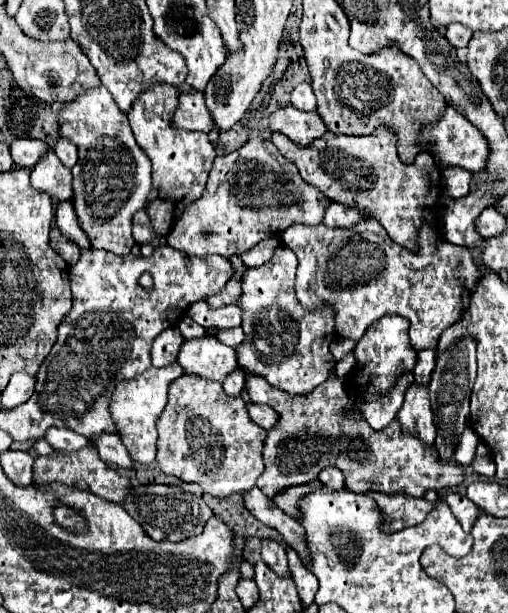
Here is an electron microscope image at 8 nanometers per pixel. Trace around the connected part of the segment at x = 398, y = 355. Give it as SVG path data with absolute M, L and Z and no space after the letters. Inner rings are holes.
M384 316L376 324L368 328L368 332L358 340L354 354L358 358L356 368L348 376L354 386L354 390L360 392L372 392L372 394L386 394L394 388L398 376L404 370L414 370L416 366L416 352L412 352L412 346L408 342L408 320L402 316Z

